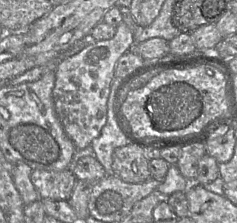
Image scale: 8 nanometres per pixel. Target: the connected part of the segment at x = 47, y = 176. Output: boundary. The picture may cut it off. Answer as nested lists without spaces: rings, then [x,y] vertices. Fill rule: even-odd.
[[[33,169],[31,181],[40,199],[68,201],[77,179],[71,169],[61,171]]]

